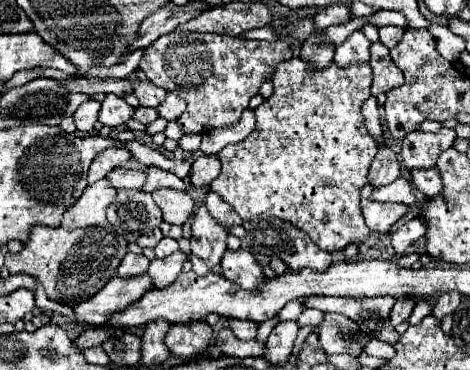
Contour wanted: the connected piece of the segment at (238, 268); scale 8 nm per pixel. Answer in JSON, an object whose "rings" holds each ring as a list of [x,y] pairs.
{"rings":[[[245,249],[225,251],[221,259],[221,269],[223,269],[223,277],[235,281],[235,285],[243,289],[259,289],[259,283],[267,279],[263,275],[261,265]]]}

